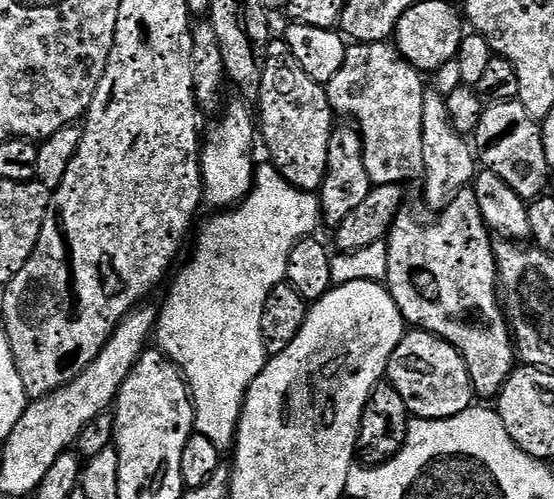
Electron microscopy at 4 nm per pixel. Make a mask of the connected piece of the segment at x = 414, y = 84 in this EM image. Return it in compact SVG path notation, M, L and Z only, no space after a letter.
M353 42L349 46L346 53L346 61L342 61L342 69L338 69L338 73L334 73L334 77L326 84L328 93L328 104L332 106L333 112L337 116L352 115L351 122L354 124L356 131L360 134L361 145L364 147L364 163L366 172L369 173L370 181L378 187L382 185L394 185L395 183L404 185L407 184L407 179L419 180L424 173L424 158L422 157L422 141L421 141L421 111L423 109L423 92L424 85L421 81L421 72L411 66L409 62L402 58L398 49L389 42L382 43L357 43Z

